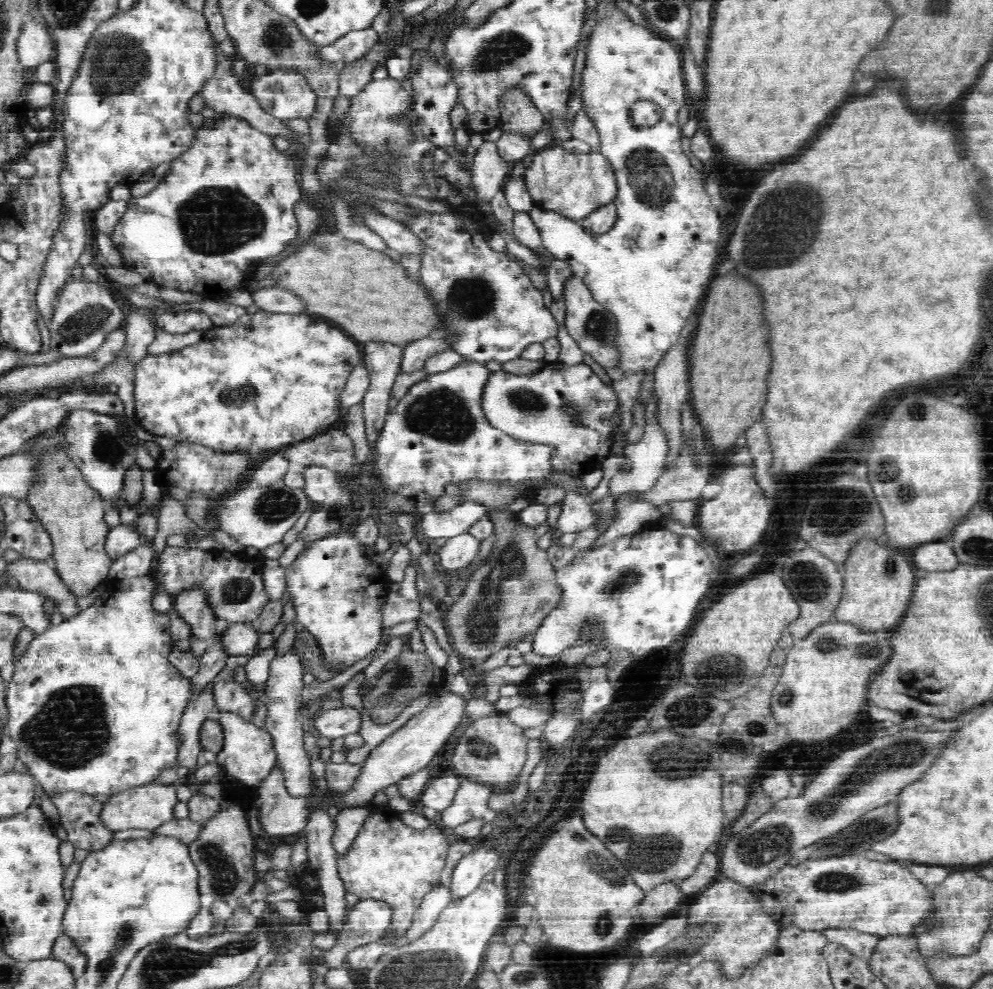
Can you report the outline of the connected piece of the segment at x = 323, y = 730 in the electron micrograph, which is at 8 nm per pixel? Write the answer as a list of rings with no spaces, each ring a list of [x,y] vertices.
[[[333,704],[332,714],[318,712],[318,714],[314,714],[312,724],[320,736],[332,741],[336,738],[342,738],[342,736],[348,736],[348,734],[360,732],[362,720],[358,709],[343,704],[342,708],[338,708]]]

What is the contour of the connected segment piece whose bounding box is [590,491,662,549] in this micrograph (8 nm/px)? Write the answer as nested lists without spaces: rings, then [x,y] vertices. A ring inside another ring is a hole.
[[[628,491],[615,499],[615,504],[619,508],[615,519],[606,531],[591,544],[590,549],[597,549],[620,536],[638,532],[644,524],[661,522],[662,513],[658,507],[648,501],[638,499],[636,494],[636,491]]]

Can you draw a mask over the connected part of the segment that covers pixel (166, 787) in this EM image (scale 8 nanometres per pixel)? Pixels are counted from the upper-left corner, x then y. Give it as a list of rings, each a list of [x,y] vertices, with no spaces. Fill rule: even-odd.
[[[154,781],[110,795],[107,802],[102,804],[100,821],[112,831],[142,828],[153,831],[165,822],[174,820],[174,806],[178,804],[175,784],[162,784]]]

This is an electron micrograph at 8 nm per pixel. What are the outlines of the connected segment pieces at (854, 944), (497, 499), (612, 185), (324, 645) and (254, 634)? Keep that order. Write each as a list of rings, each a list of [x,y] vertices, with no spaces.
[[[828,928],[822,932],[830,942],[838,942],[844,945],[852,954],[864,960],[869,960],[878,946],[880,937],[872,934],[857,932],[851,929]]]
[[[476,478],[462,484],[462,489],[458,491],[460,494],[454,494],[454,496],[444,494],[444,496],[436,498],[432,503],[433,509],[436,512],[446,512],[464,501],[478,502],[490,508],[486,516],[491,518],[495,527],[490,554],[468,578],[464,594],[460,596],[460,600],[454,606],[448,608],[448,612],[444,616],[445,626],[448,626],[448,640],[451,641],[454,650],[459,656],[477,662],[492,656],[492,644],[502,648],[502,646],[514,644],[516,640],[520,640],[528,634],[535,634],[543,618],[546,618],[546,615],[550,614],[550,611],[554,610],[561,601],[561,591],[559,590],[558,594],[552,594],[554,586],[558,586],[555,581],[555,570],[549,561],[547,551],[538,547],[539,538],[546,532],[536,532],[535,528],[519,523],[518,513],[505,509],[518,498],[519,490],[509,486],[509,482],[485,482]]]
[[[560,145],[534,152],[524,175],[525,187],[536,207],[552,210],[572,220],[583,219],[617,197],[617,178],[608,158],[598,150],[586,154],[568,152]]]
[[[347,528],[312,542],[286,567],[284,598],[294,603],[296,622],[316,637],[323,659],[336,674],[378,648],[383,632],[381,608],[391,590],[386,571],[361,554],[354,534],[353,528]]]
[[[235,622],[222,632],[220,641],[228,656],[254,656],[258,650],[260,631],[254,629],[251,623]]]

